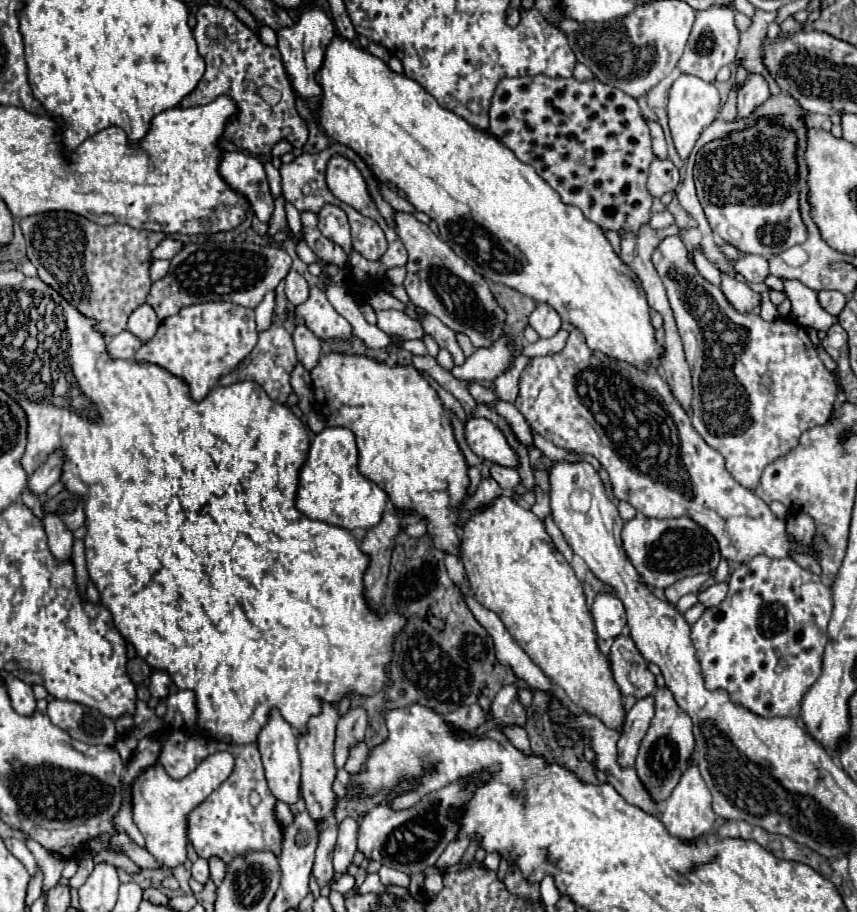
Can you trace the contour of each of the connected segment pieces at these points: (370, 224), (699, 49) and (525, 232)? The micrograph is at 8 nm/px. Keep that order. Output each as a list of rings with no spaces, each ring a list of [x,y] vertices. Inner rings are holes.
[[[344,206],[342,210],[348,214],[348,220],[350,220],[350,226],[352,226],[354,250],[358,250],[368,260],[378,260],[388,248],[386,236],[382,232],[382,228],[378,226],[378,222],[372,220],[372,218],[364,218],[354,208]]]
[[[712,6],[704,12],[696,14],[688,44],[684,48],[684,54],[678,62],[680,72],[694,74],[706,82],[714,82],[716,72],[722,66],[728,66],[734,62],[738,52],[738,28],[734,26],[734,10],[732,8],[722,8],[722,6]]]
[[[340,36],[330,42],[316,80],[324,90],[324,100],[316,112],[324,134],[352,148],[386,186],[398,190],[416,210],[436,220],[440,238],[482,278],[550,304],[564,322],[574,324],[586,336],[590,350],[628,362],[638,370],[648,370],[654,360],[662,358],[664,348],[654,338],[656,328],[650,320],[646,294],[642,294],[630,266],[612,250],[602,228],[584,218],[580,208],[564,204],[530,164],[520,162],[488,132],[476,130],[458,114],[442,108],[418,82],[392,72],[380,58]]]

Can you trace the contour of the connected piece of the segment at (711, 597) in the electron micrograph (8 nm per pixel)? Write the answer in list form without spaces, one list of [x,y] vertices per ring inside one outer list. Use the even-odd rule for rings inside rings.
[[[714,582],[706,590],[698,592],[698,600],[704,606],[716,606],[716,604],[720,604],[726,598],[726,592],[728,592],[728,584],[726,582]]]

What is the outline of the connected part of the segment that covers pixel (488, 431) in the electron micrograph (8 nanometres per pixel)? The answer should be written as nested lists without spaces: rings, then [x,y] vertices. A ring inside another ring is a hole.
[[[468,418],[464,424],[464,438],[470,450],[484,460],[500,466],[518,466],[516,452],[508,446],[504,434],[486,418]]]

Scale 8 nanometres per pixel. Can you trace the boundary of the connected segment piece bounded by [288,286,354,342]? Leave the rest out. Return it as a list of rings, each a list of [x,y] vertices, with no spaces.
[[[316,286],[310,288],[310,296],[304,304],[296,306],[292,312],[288,312],[288,318],[304,320],[306,328],[312,330],[320,340],[352,340],[354,332],[348,320],[344,320],[328,302],[324,292]]]

